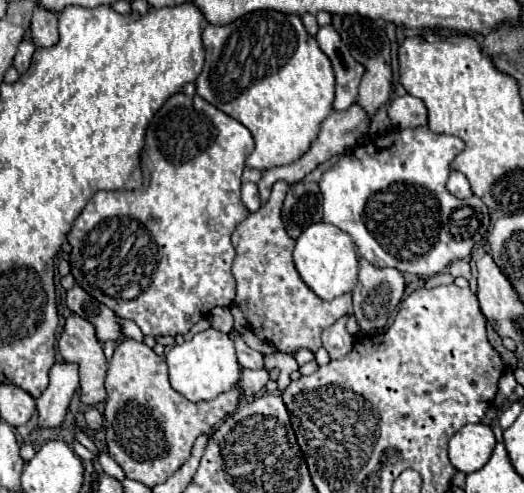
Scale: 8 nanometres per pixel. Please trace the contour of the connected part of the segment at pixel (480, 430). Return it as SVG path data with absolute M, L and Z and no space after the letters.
M465 424L449 440L449 460L463 474L477 472L487 464L495 448L493 430L485 424Z

